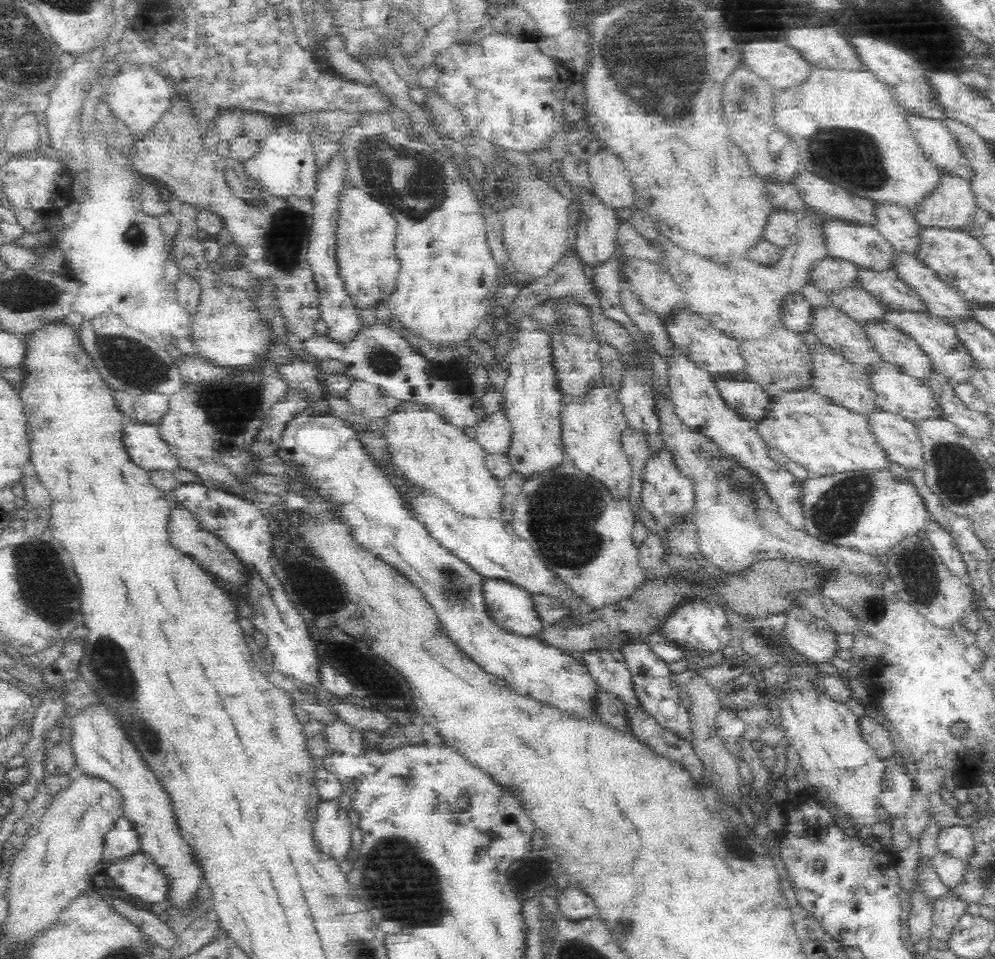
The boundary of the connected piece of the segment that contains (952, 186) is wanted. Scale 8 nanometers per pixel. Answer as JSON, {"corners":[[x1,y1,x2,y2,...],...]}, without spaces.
{"corners":[[945,172,939,176,935,188,913,206,912,213,915,221,922,227,952,227,952,229,965,230,968,217,976,207,977,203,973,197,969,179]]}

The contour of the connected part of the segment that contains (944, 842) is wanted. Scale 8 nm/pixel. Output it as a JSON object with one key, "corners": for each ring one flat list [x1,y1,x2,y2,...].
{"corners":[[965,821,950,828,940,828,936,845,939,852,950,854,966,862,973,850,972,834]]}

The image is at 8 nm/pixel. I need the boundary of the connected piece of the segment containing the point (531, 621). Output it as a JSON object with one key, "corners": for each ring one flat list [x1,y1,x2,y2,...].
{"corners":[[486,578,484,600,492,620,512,634,538,637,544,628,534,607,534,597,521,586]]}

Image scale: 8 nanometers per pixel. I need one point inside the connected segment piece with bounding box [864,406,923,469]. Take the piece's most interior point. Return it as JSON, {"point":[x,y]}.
{"point":[895,435]}

